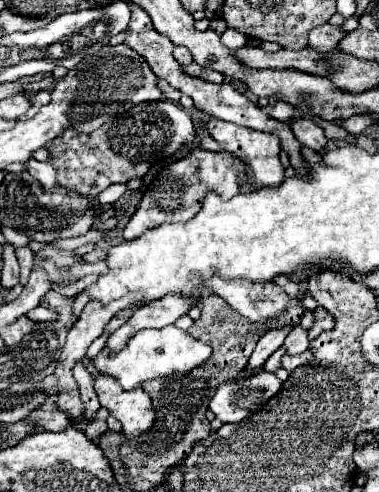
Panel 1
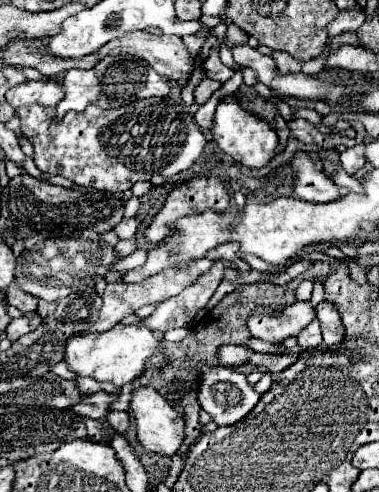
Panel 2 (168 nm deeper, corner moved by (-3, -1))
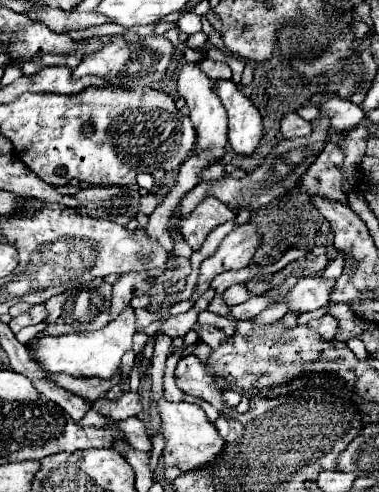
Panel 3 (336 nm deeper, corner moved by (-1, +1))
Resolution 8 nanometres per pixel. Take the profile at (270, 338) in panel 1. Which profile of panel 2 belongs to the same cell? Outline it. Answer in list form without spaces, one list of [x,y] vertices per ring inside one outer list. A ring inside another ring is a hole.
[[[295,301],[281,311],[259,307],[247,317],[247,327],[253,337],[283,343],[287,337],[299,335],[299,331],[315,319],[315,309],[309,301]]]

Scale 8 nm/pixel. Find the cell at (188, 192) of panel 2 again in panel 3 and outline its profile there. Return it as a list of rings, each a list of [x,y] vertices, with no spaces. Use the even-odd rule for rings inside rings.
[[[205,197],[187,217],[175,217],[173,229],[185,237],[185,243],[197,251],[205,237],[221,223],[233,219],[235,213],[217,197]]]

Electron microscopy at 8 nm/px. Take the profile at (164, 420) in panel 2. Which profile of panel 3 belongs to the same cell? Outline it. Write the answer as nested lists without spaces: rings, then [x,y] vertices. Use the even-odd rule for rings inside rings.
[[[159,399],[157,411],[159,411],[159,419],[161,419],[159,431],[165,439],[165,449],[163,449],[161,459],[167,467],[177,465],[181,471],[197,469],[197,467],[211,463],[211,459],[215,459],[221,453],[223,439],[217,435],[217,429],[213,427],[213,423],[207,421],[201,407],[197,407],[193,403],[185,403],[185,401],[169,403],[167,399]]]

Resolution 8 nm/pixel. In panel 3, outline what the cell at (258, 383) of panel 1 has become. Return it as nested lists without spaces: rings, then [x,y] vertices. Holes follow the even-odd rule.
[[[187,355],[177,363],[175,381],[177,387],[187,395],[199,397],[217,407],[221,417],[233,415],[233,409],[229,409],[223,399],[223,389],[219,387],[219,381],[213,379],[213,375],[209,375],[205,363],[197,355]]]

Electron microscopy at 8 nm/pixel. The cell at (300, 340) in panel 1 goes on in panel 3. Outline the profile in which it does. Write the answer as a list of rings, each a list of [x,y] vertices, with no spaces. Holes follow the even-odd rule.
[[[323,315],[319,319],[311,319],[307,325],[313,327],[323,339],[333,339],[335,331],[337,331],[337,321],[331,315]]]

